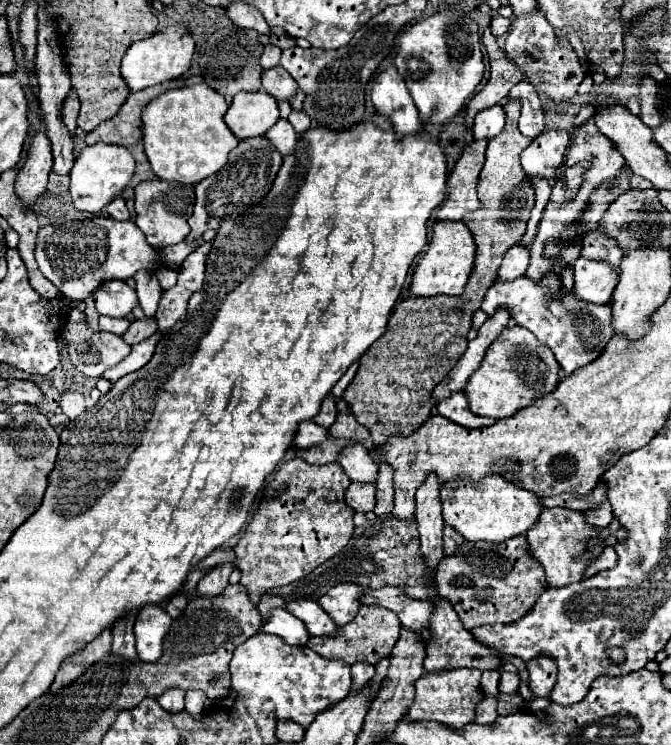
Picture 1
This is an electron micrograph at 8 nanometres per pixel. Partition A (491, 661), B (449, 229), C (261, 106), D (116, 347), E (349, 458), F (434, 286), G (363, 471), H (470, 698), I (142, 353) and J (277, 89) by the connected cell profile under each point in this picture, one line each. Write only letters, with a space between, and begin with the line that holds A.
A
B F
C
D
E G
H
I
J

